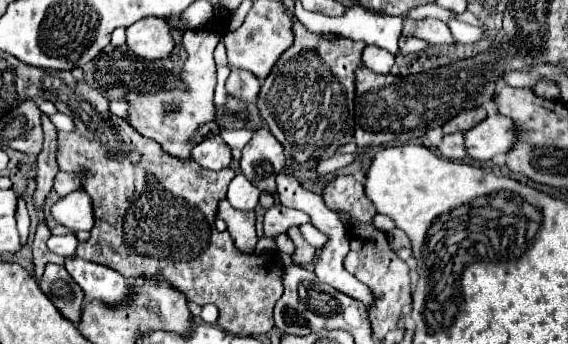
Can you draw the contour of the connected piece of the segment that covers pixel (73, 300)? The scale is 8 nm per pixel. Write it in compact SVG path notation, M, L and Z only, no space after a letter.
M59 264L45 266L41 290L67 320L71 320L73 324L79 324L81 306L83 306L83 290L73 282L73 278L63 270L63 266Z

